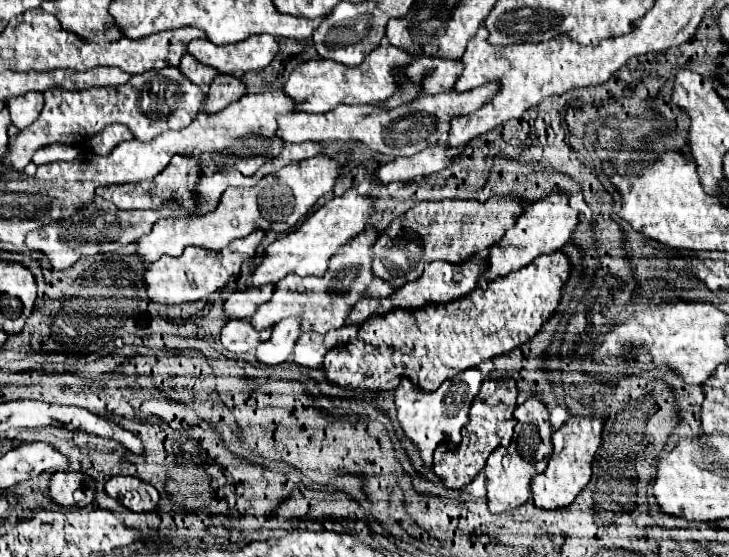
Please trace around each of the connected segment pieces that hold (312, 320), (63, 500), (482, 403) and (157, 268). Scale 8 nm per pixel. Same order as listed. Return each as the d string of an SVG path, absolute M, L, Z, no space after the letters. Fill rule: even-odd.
M365 229L359 233L351 243L347 243L343 249L339 249L331 261L329 269L321 277L295 277L287 275L283 281L275 285L273 297L263 303L251 317L251 325L257 331L269 329L277 325L281 319L287 319L291 315L301 317L301 331L309 333L327 333L331 329L343 327L347 313L351 313L353 305L363 297L387 297L393 289L387 285L387 281L377 281L371 273L371 245L375 243L377 233L375 229Z
M73 471L53 473L49 483L49 499L61 507L85 507L93 501L93 491L85 487L85 479L87 475ZM75 491L83 491L85 499L75 501Z
M487 379L479 395L475 397L471 411L469 411L469 423L463 429L463 441L455 449L435 449L433 456L433 473L443 481L443 487L447 489L461 489L463 485L471 483L475 475L485 467L487 457L497 447L509 447L513 439L513 411L517 401L517 387L515 381L491 381Z
M185 249L183 257L161 257L151 263L143 273L147 299L163 305L179 305L205 299L217 289L223 289L227 281L239 273L241 263L251 257L255 257L255 253L241 255L229 249L223 249L221 253L207 253L205 249Z

